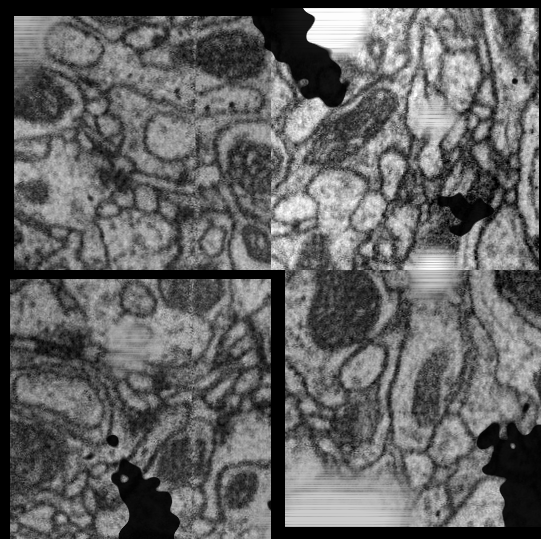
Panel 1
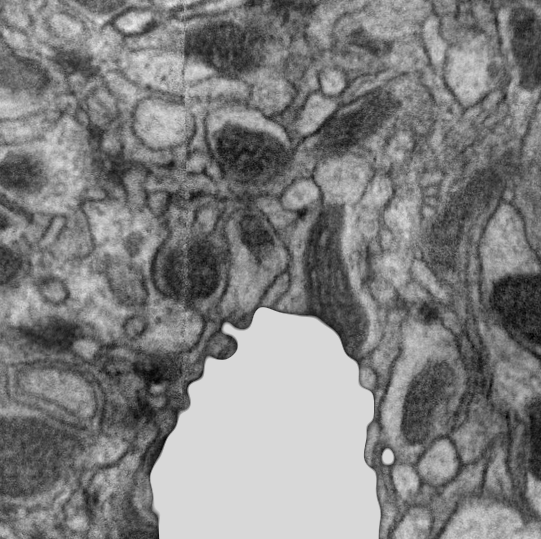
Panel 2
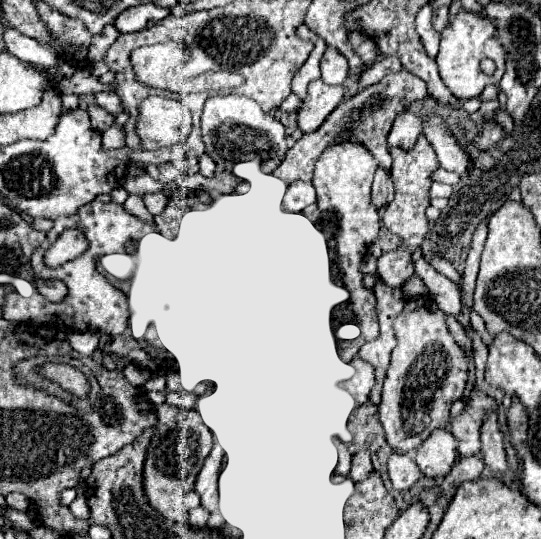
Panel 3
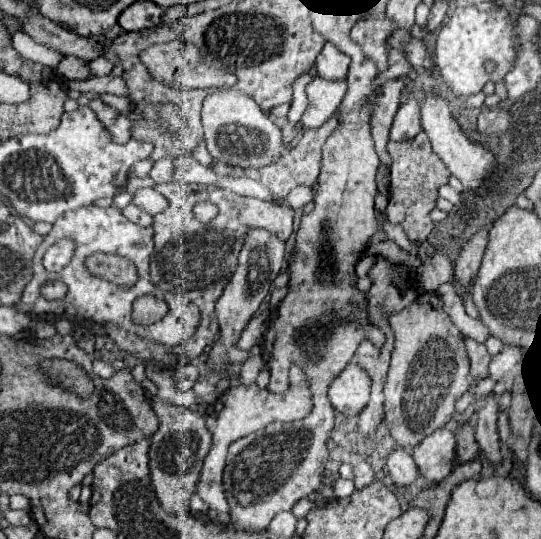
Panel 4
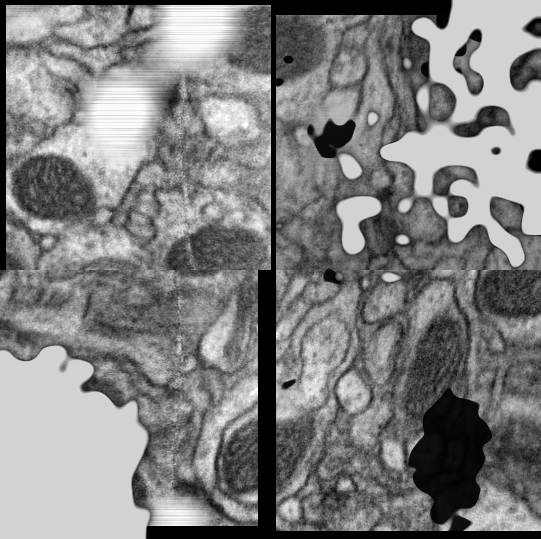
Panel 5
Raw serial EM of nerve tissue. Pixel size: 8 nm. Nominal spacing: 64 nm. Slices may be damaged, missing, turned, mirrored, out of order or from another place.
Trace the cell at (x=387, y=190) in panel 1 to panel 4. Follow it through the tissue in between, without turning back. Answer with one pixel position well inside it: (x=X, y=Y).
(x=407, y=122)

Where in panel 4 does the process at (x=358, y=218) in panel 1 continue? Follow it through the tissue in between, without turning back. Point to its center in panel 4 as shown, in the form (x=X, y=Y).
(x=382, y=183)

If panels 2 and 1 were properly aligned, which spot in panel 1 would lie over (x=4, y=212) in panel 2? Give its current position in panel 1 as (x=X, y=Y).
(x=21, y=228)

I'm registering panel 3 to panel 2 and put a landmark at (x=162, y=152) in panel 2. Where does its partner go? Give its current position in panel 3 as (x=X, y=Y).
(x=159, y=152)

